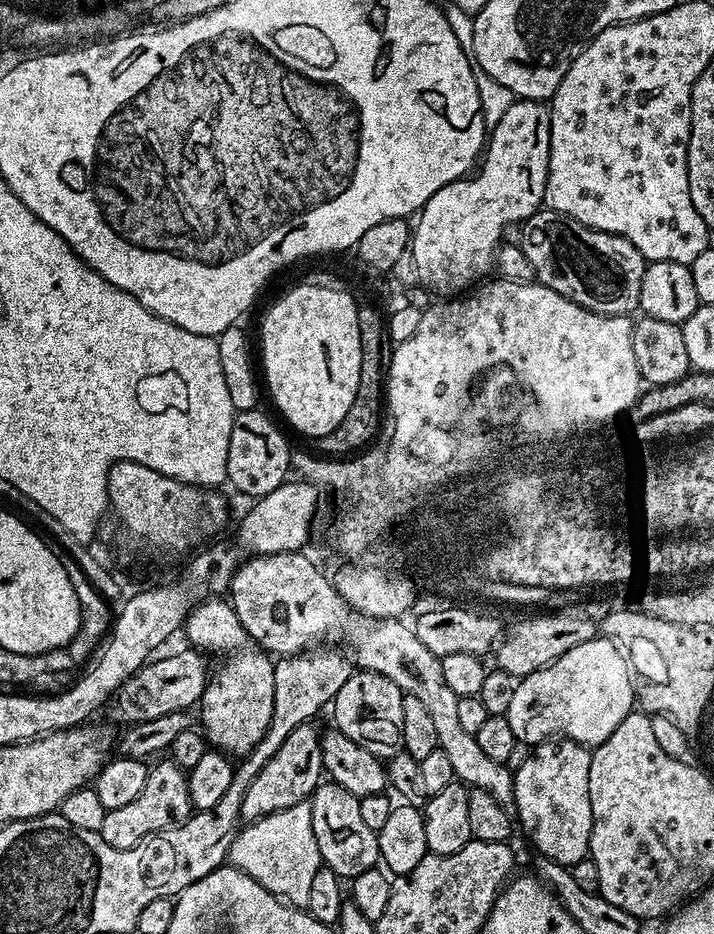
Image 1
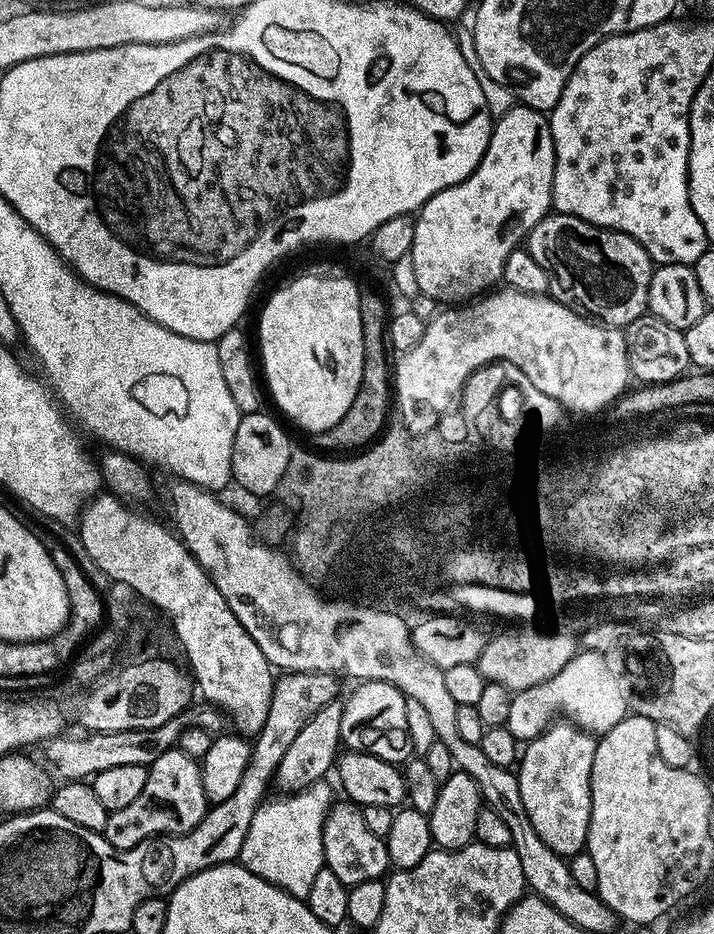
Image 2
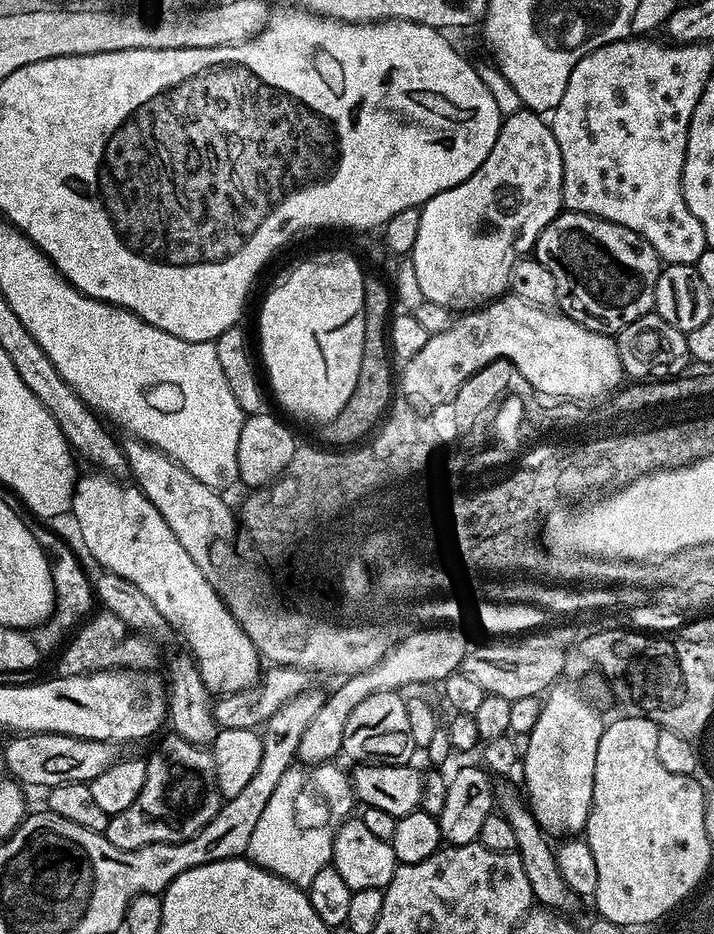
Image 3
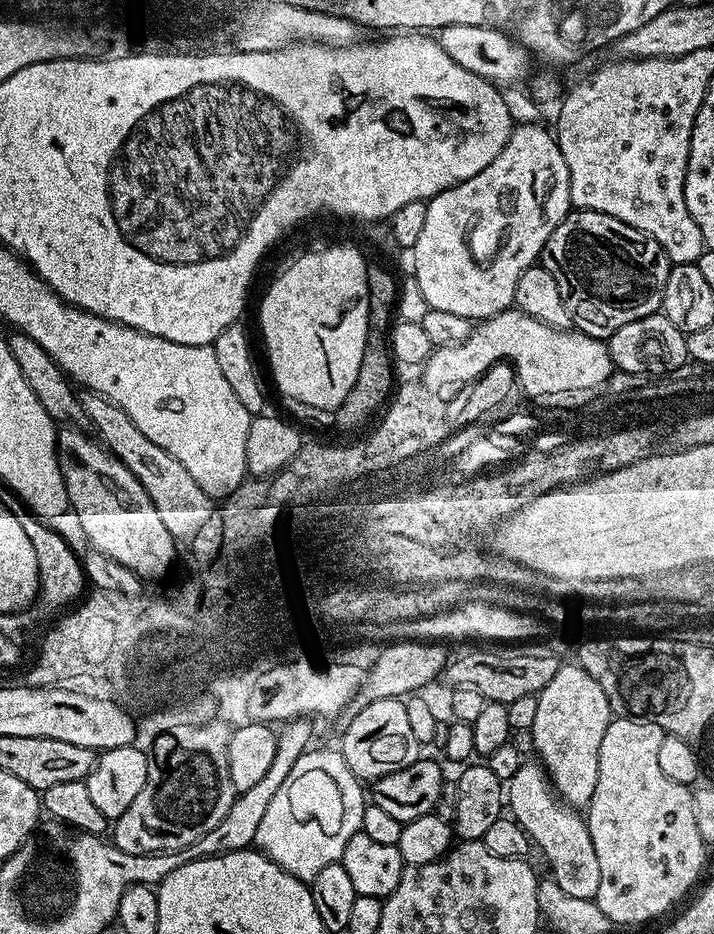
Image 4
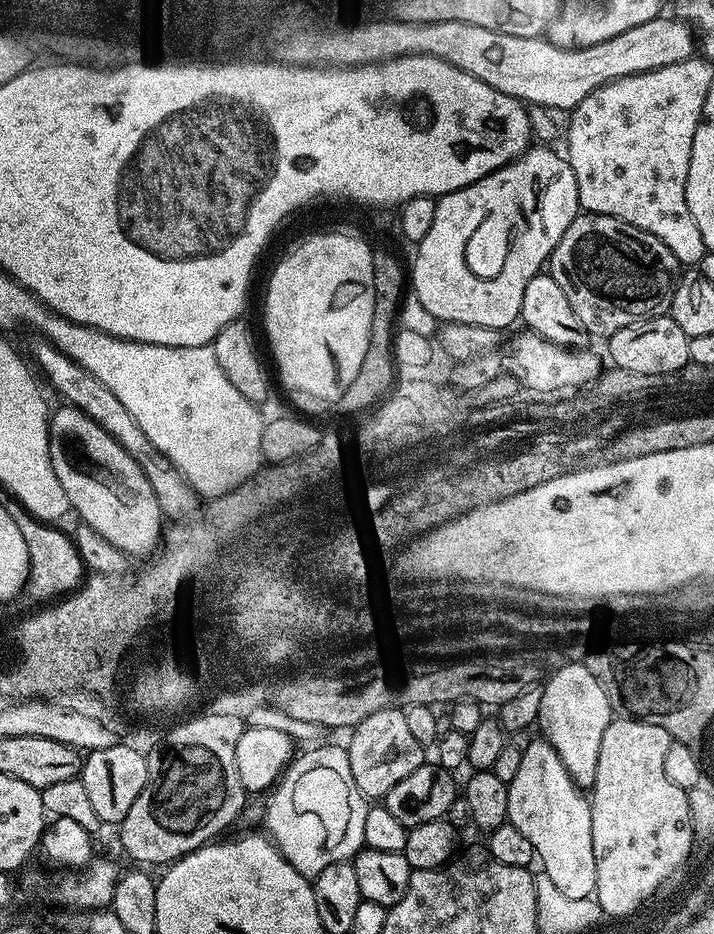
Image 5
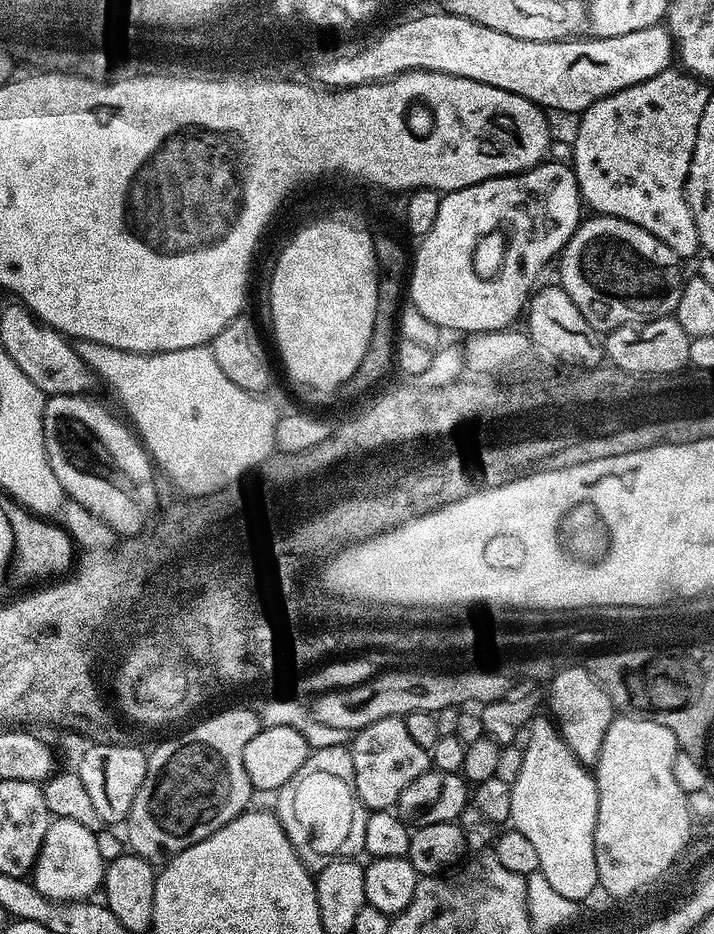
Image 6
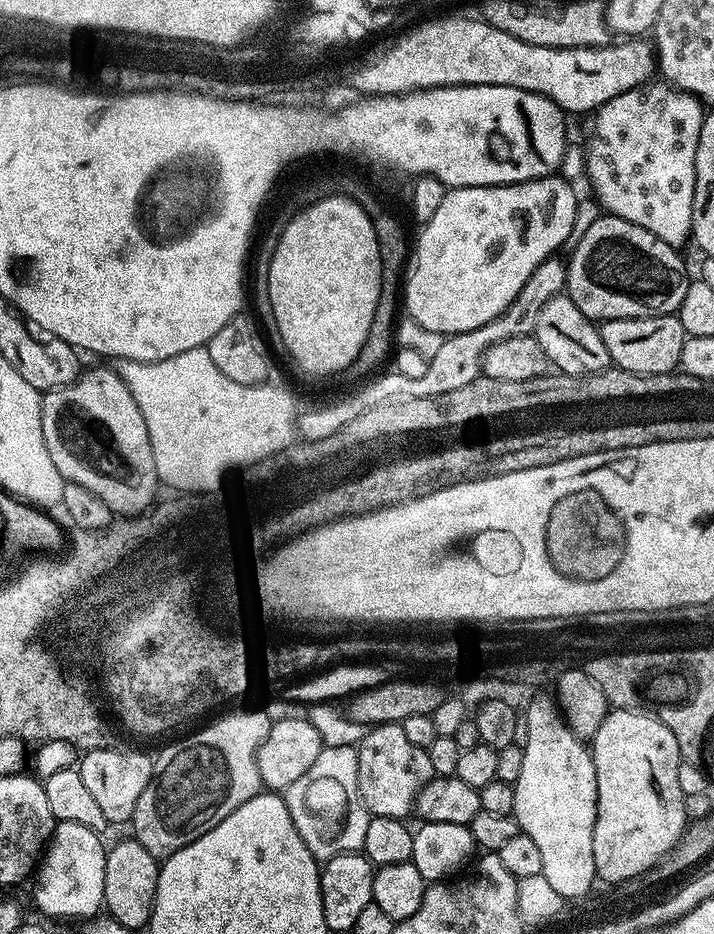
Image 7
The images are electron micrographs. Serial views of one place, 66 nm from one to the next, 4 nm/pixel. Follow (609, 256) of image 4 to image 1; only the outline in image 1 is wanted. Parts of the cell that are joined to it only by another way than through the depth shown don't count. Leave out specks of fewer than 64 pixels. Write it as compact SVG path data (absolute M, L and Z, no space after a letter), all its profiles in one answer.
M541 210L519 225L518 243L534 266L536 280L570 298L578 306L603 316L628 316L640 306L644 255L626 238L594 230L561 212Z

